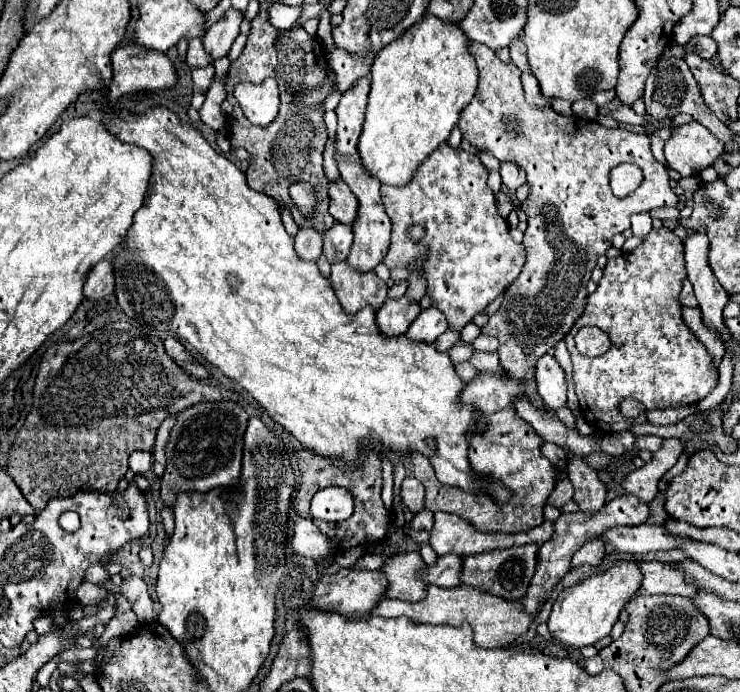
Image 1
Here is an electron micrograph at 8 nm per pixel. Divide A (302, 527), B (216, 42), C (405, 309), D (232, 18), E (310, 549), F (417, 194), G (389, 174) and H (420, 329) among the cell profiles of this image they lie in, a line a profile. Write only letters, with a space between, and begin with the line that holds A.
A E
B D
C
F
G
H

